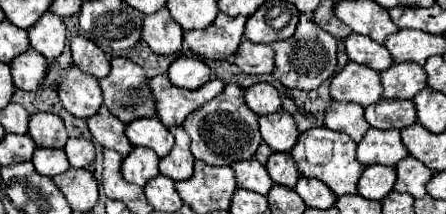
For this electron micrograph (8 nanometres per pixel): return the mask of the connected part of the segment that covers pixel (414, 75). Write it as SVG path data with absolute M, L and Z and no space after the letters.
M394 63L380 73L380 83L384 87L384 99L414 99L426 87L426 73L416 63Z

